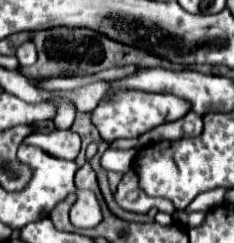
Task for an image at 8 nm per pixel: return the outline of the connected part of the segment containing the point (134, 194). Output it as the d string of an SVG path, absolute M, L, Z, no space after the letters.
M130 171L130 173L124 175L124 179L120 181L120 185L118 185L114 197L116 197L116 203L118 203L122 209L134 211L134 213L148 213L150 207L158 207L159 211L170 215L175 211L174 205L172 205L168 199L162 199L162 197L152 199L152 197L148 197L148 195L140 189L136 171Z

